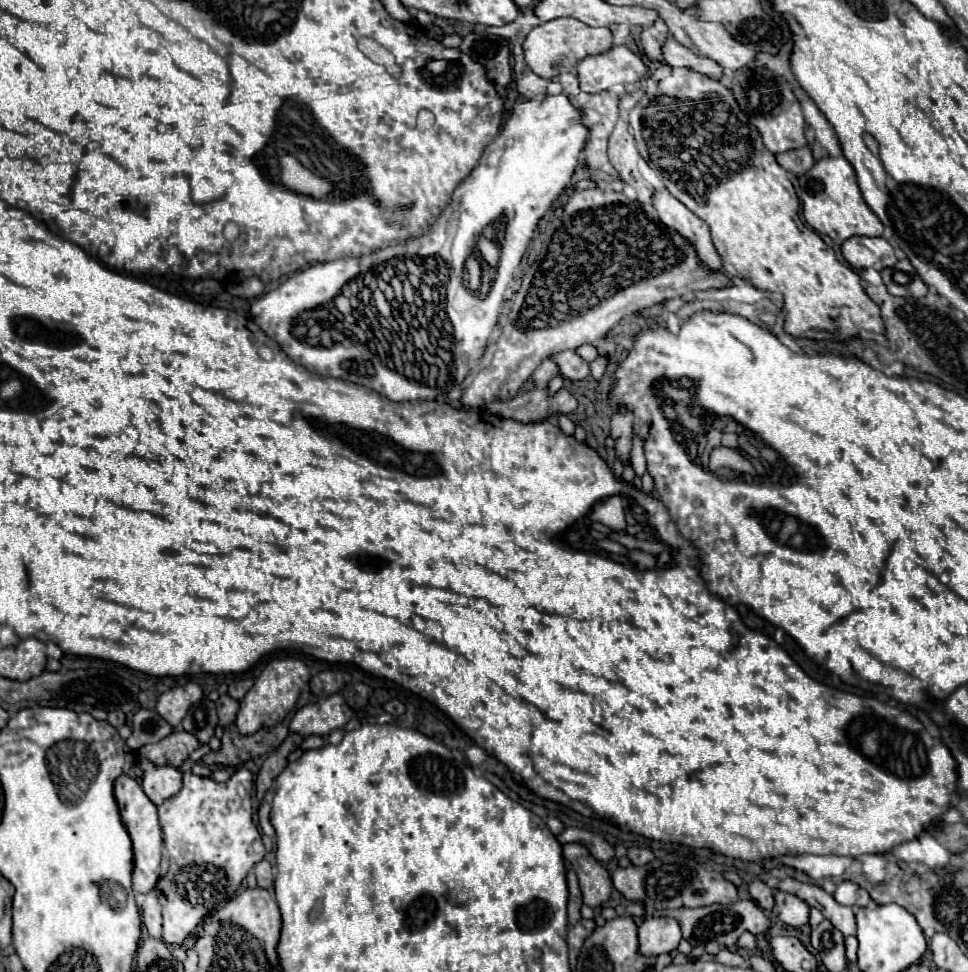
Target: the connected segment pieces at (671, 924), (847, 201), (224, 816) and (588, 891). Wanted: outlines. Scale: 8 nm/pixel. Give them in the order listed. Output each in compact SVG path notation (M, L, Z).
M647 918L639 926L639 954L659 956L677 950L679 924L673 918Z
M825 156L825 158L817 160L811 170L807 170L805 174L799 176L799 192L797 194L799 194L799 200L803 202L803 218L807 220L807 224L813 230L817 230L819 234L827 234L831 240L847 240L855 234L859 234L859 236L881 236L883 234L881 220L873 214L873 210L863 200L863 194L857 184L857 174L855 174L853 166L843 156L837 156L837 158Z
M239 768L227 782L215 782L211 778L195 776L193 772L183 774L181 790L157 806L159 824L163 830L165 850L169 854L169 872L155 884L155 894L163 908L163 942L181 944L199 924L203 916L215 910L219 904L229 900L241 880L247 876L253 864L263 860L265 846L261 848L261 834L253 824L253 776L247 768Z
M563 844L563 856L571 862L577 872L579 886L583 892L583 902L591 908L601 906L609 900L613 884L609 872L589 854L589 850L581 844Z

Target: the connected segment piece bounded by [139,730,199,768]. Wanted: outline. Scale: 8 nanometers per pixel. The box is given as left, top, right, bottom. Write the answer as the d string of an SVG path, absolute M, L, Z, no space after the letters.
M177 730L155 744L143 746L139 750L139 754L149 758L155 764L167 764L167 766L179 768L183 764L183 760L197 748L199 748L199 740L193 734L189 734L185 730Z

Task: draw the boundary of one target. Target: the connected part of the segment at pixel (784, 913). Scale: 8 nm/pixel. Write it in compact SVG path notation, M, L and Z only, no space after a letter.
M775 892L775 904L777 904L777 912L779 912L779 918L793 926L793 928L799 928L803 924L807 924L809 920L809 906L795 898L793 894L787 894L787 892Z

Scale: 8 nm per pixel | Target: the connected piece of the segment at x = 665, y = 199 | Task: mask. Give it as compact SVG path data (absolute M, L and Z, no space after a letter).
M657 192L653 196L653 206L659 212L661 222L667 228L675 230L677 234L681 234L683 238L687 238L693 244L693 248L697 252L697 260L701 262L703 268L707 268L711 272L725 272L723 262L711 242L709 226L701 218L691 214L691 210L687 210L669 192Z

